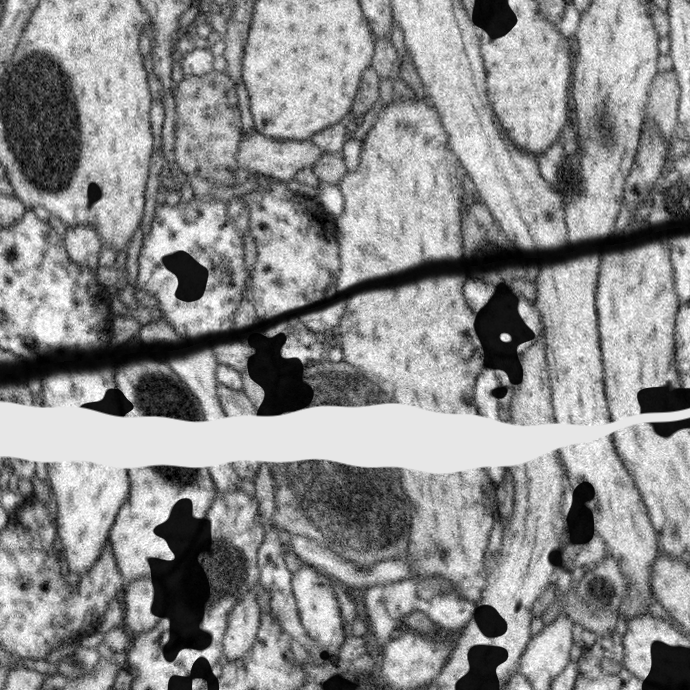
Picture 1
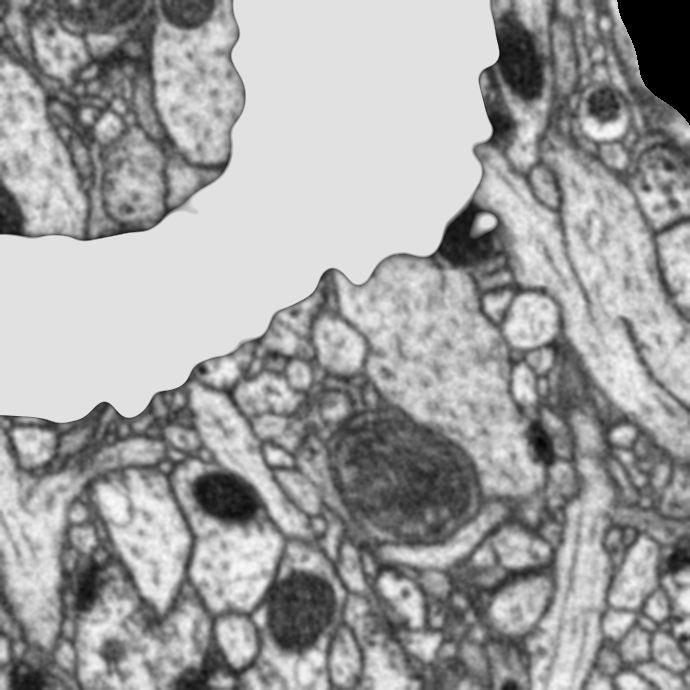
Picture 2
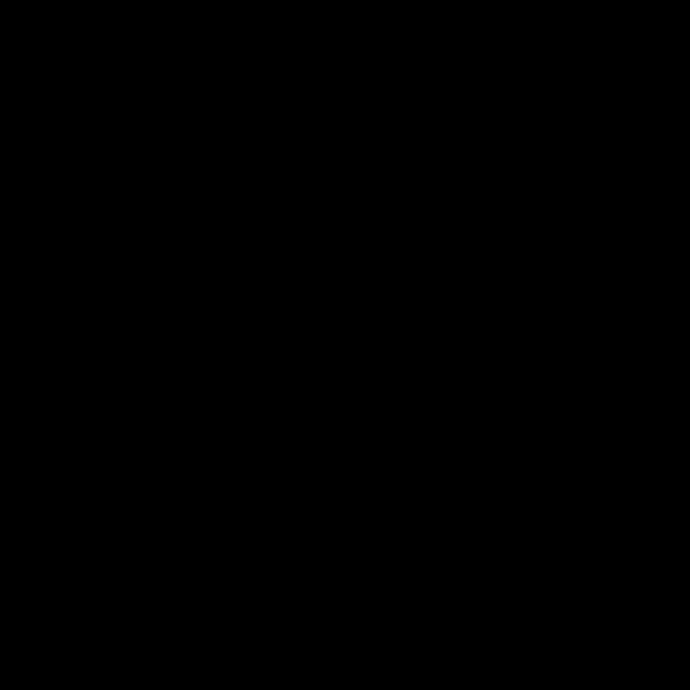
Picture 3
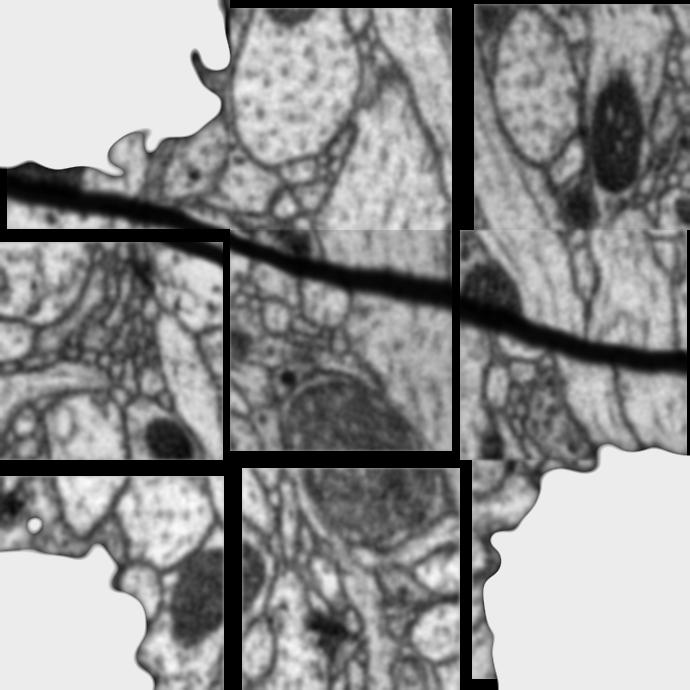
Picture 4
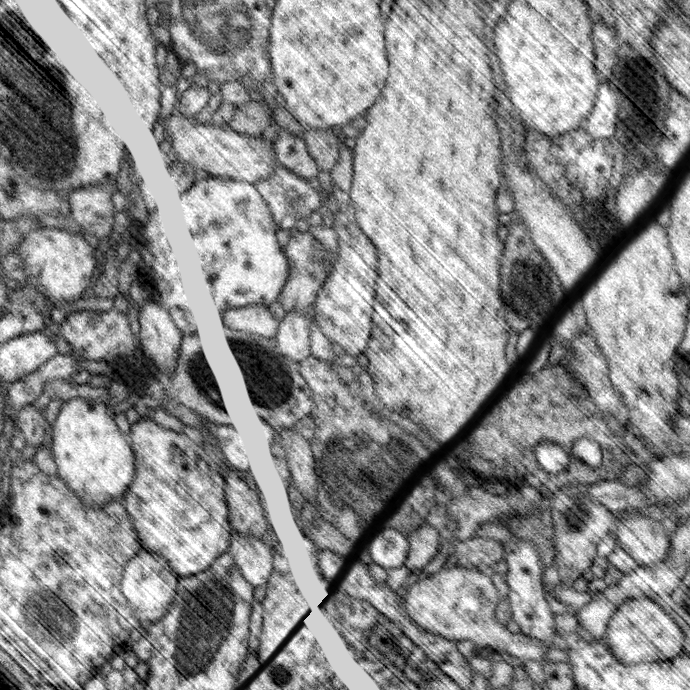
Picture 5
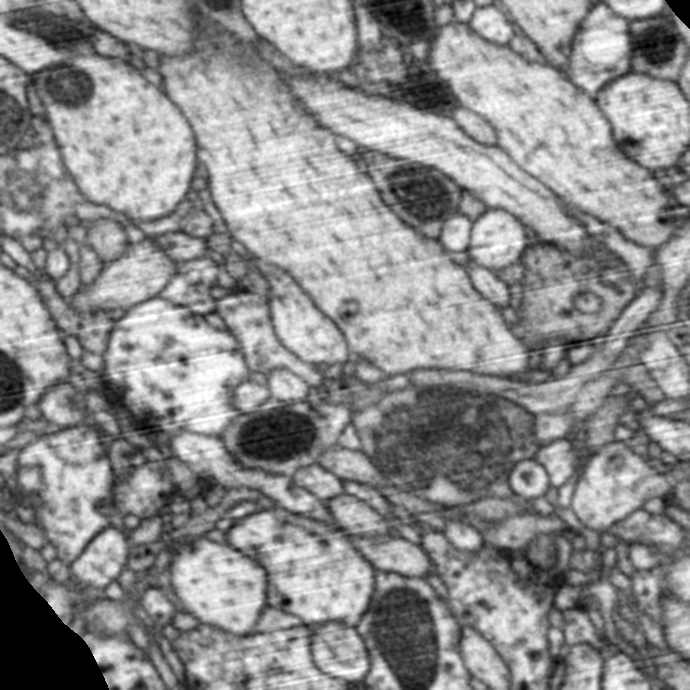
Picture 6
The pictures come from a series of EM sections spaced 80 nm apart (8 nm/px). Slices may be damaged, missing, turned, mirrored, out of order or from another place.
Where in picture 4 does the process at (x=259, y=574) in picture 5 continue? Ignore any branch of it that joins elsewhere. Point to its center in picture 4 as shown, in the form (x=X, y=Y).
(x=198, y=403)

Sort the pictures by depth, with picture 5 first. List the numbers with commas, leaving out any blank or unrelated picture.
5, 6, 4, 2, 1

